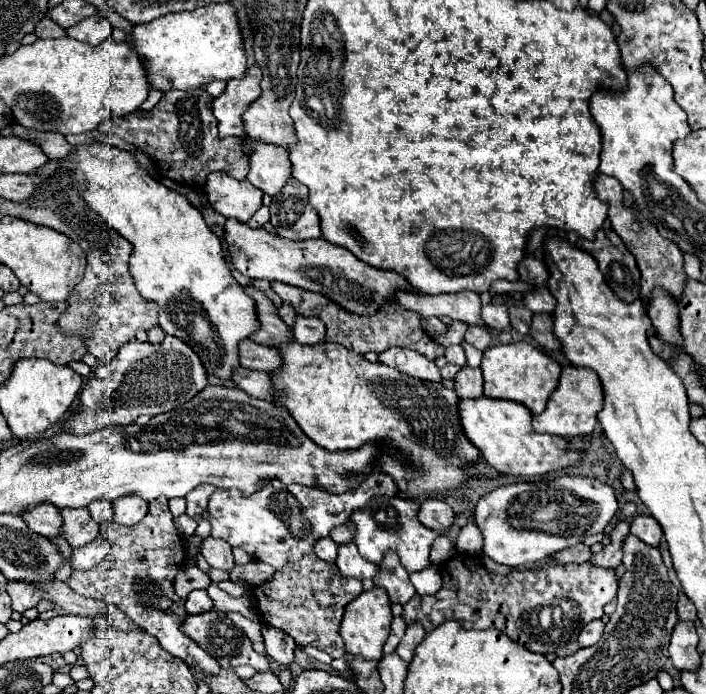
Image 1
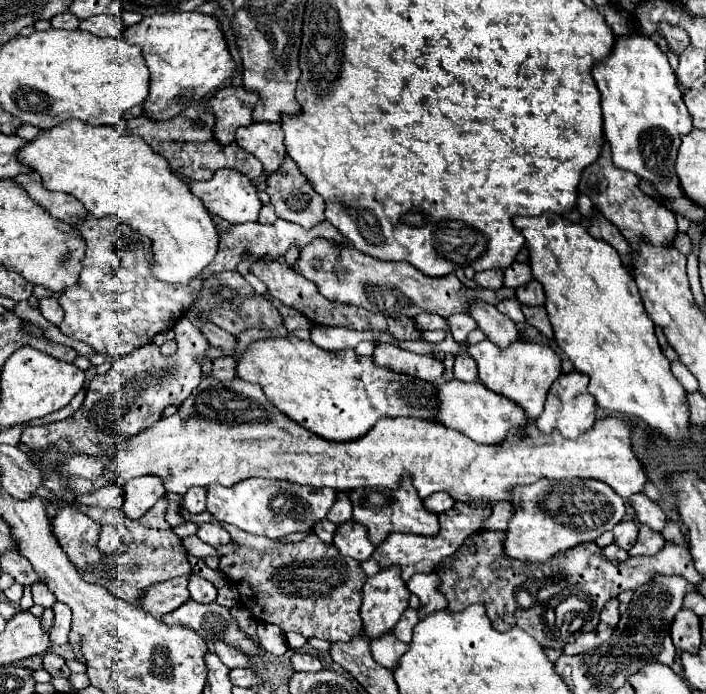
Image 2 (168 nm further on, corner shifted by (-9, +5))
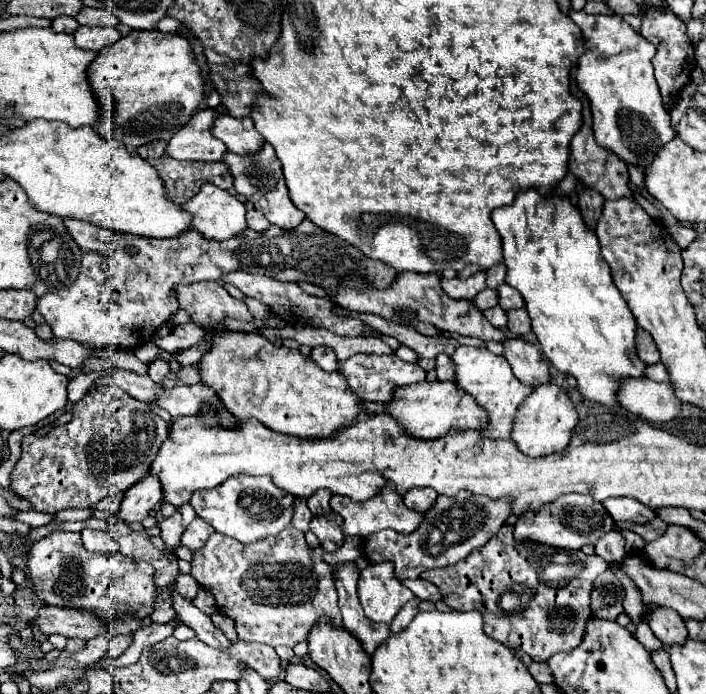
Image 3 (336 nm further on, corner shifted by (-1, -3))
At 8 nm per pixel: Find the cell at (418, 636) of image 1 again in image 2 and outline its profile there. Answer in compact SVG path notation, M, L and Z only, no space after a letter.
M417 573L409 579L409 583L407 583L409 591L421 599L421 607L419 607L421 619L437 609L447 607L447 599L439 591L439 585L441 585L441 579L437 573Z

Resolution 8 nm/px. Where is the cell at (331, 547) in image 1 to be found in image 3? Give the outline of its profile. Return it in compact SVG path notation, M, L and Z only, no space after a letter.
M297 499L297 511L293 515L293 527L299 529L299 531L303 531L303 533L307 533L311 519L313 519L313 513L309 511L305 499Z

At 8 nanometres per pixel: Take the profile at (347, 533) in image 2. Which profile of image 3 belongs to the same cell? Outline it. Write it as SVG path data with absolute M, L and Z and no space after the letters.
M337 513L313 517L311 531L319 537L323 551L329 551L329 553L337 551L343 545L343 541L345 541L345 535L343 535L343 519Z

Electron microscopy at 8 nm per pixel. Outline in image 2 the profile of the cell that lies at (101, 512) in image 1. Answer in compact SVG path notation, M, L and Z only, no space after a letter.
M121 483L107 485L91 495L79 495L77 501L85 503L85 505L97 505L103 509L117 509L123 505L123 485Z

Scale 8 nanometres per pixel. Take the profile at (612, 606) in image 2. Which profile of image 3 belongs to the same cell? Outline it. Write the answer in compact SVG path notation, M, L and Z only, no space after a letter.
M605 571L599 575L597 583L593 583L593 595L591 595L591 609L595 619L607 619L615 621L619 613L623 613L623 597L625 591L617 579L613 579L611 571Z

